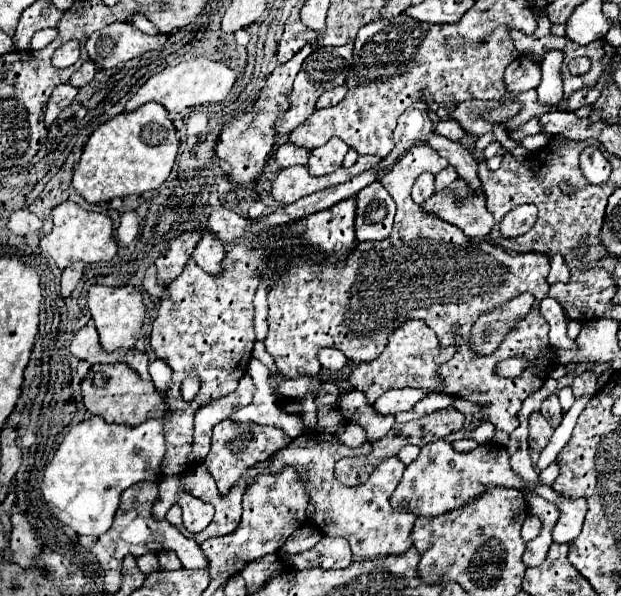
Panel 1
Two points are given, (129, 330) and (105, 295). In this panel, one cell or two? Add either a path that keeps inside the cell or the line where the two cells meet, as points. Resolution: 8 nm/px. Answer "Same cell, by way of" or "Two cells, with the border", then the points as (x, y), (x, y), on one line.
Same cell, by way of (112, 317)

